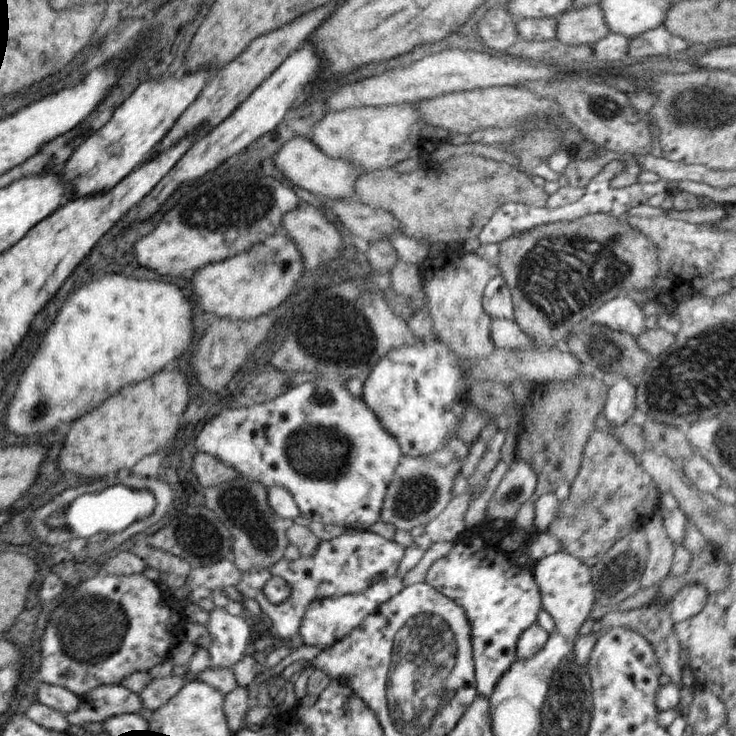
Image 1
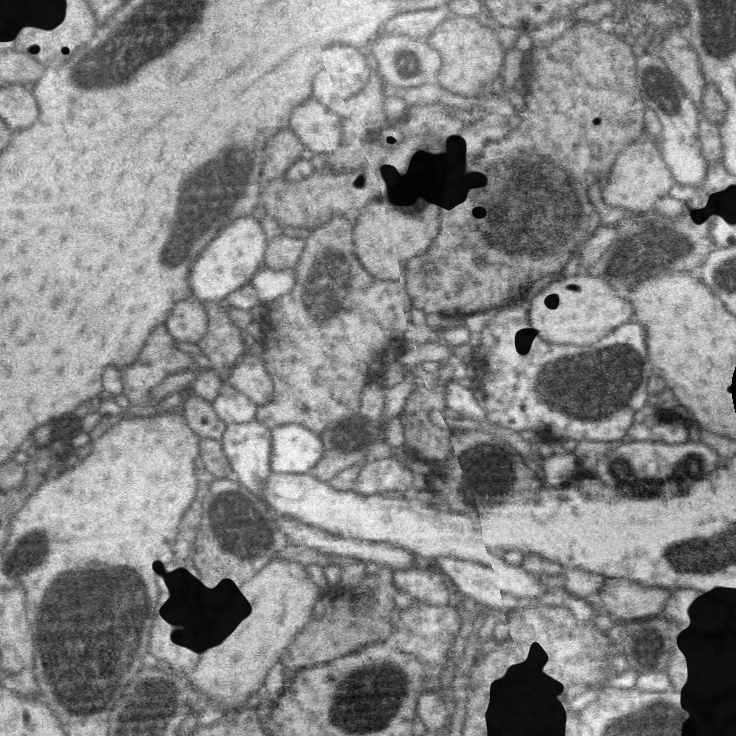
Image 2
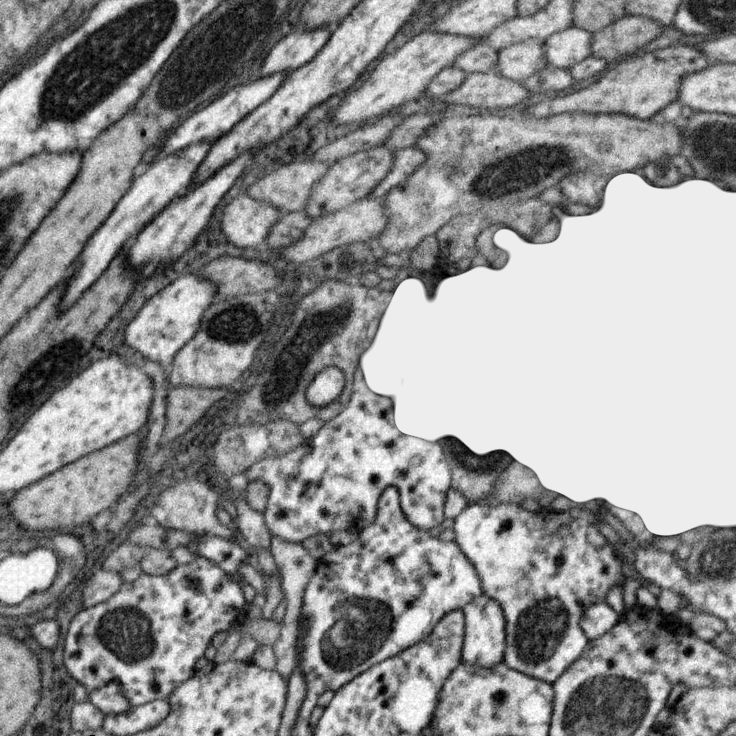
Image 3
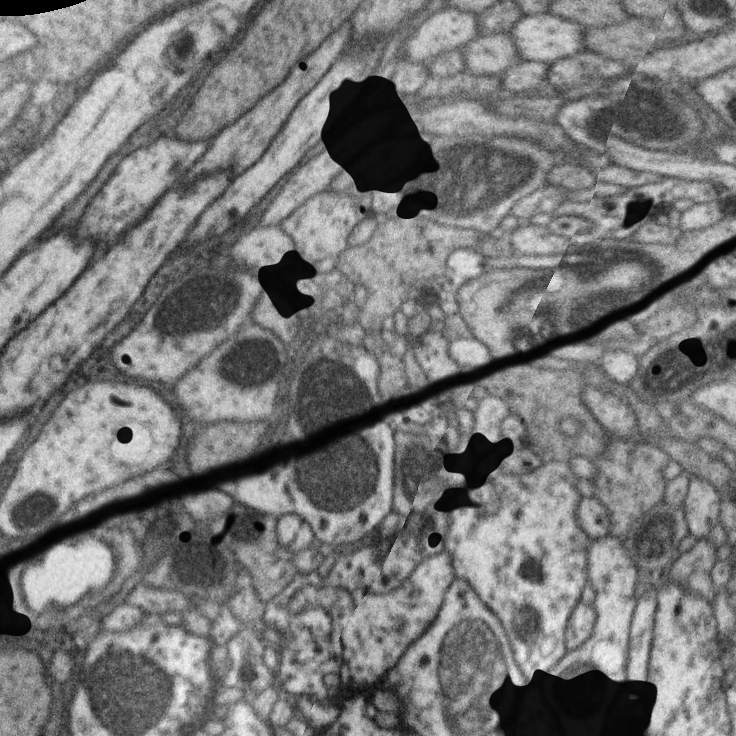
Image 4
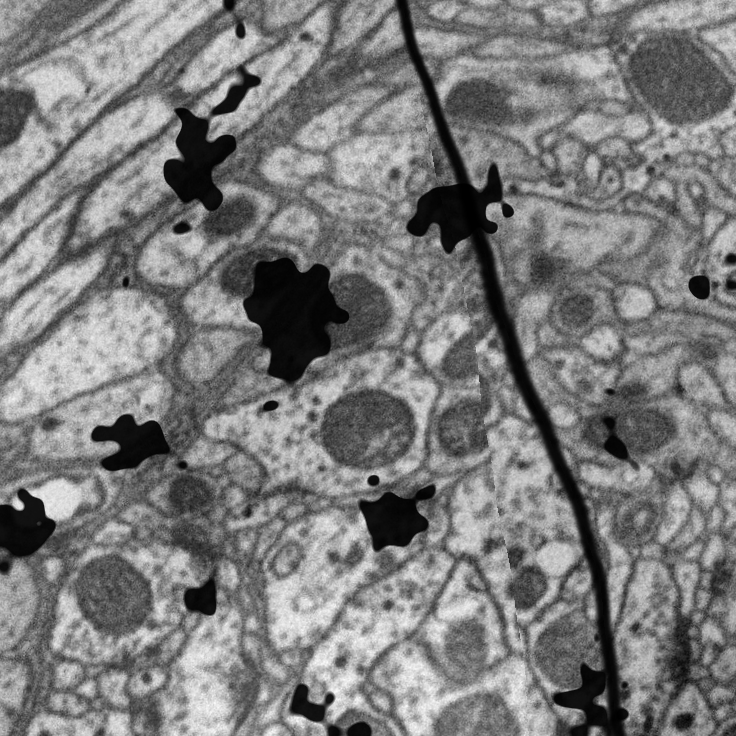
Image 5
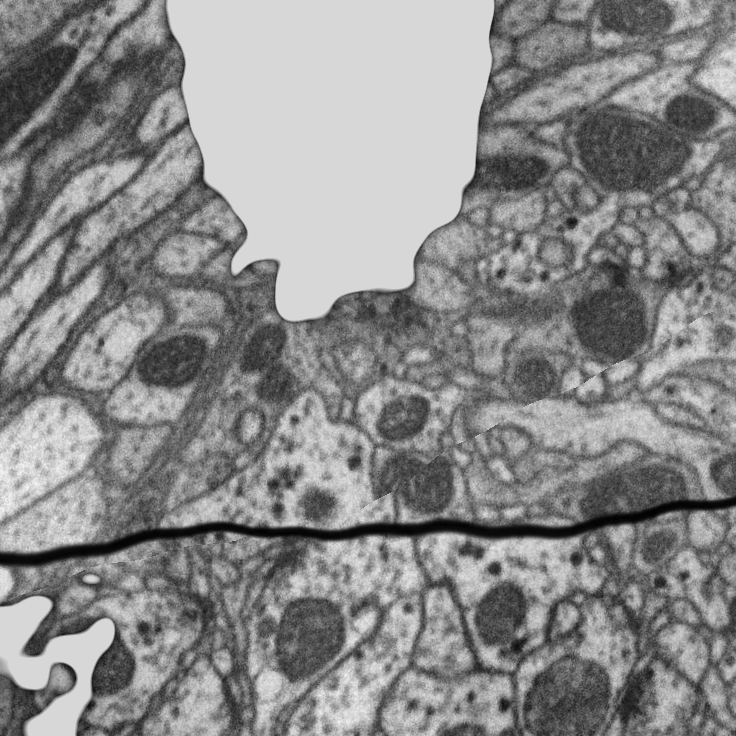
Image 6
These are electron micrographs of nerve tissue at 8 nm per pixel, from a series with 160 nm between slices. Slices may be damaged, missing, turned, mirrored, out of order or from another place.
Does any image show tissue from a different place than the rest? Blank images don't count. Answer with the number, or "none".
2

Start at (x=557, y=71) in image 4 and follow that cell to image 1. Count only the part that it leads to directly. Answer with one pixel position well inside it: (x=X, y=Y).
(x=660, y=42)

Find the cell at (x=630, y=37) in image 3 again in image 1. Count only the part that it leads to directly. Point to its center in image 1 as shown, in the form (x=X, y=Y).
(x=711, y=19)

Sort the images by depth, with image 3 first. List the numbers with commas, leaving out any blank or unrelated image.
3, 6, 5, 4, 1

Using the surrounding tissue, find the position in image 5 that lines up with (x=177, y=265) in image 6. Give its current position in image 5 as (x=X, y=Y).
(x=254, y=177)

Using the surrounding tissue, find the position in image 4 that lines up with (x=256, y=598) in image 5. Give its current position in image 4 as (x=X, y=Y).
(x=263, y=652)

